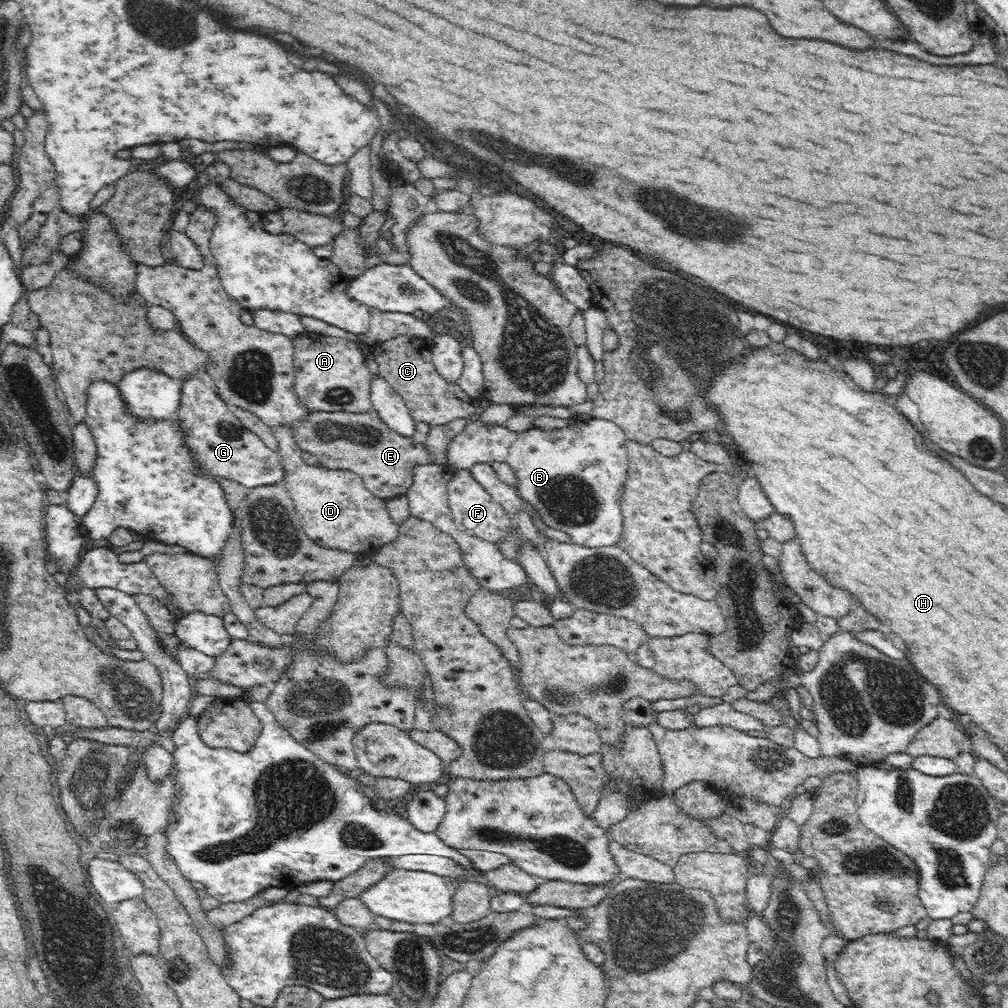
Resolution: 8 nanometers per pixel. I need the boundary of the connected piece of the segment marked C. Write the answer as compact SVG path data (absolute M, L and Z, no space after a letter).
M400 336L390 342L372 345L371 349L382 350L373 352L378 356L381 376L398 394L402 394L405 405L410 408L409 413L417 422L428 423L434 427L457 419L466 420L476 411L478 401L474 397L469 397L458 383L444 379L443 375L438 376L433 360L430 360L432 346L433 338Z

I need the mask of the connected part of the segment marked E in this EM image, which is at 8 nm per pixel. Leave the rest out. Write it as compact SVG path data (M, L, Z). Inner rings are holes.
M375 410L363 414L312 411L295 424L295 434L301 450L311 452L321 466L360 475L366 488L384 500L405 496L413 483L411 468L432 463L430 451L424 445L394 432Z

